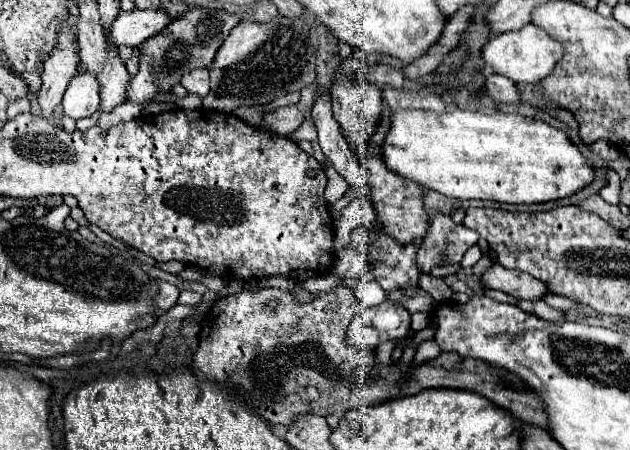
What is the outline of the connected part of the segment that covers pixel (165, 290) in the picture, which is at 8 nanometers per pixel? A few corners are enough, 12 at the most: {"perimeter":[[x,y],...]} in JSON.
{"perimeter":[[158,280],[156,304],[168,312],[176,304],[180,290],[174,284]]}

